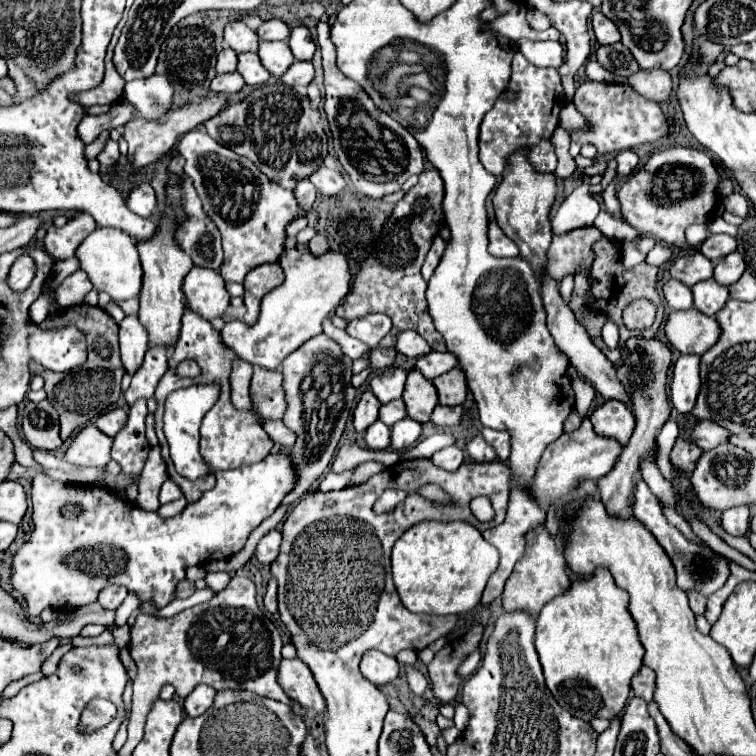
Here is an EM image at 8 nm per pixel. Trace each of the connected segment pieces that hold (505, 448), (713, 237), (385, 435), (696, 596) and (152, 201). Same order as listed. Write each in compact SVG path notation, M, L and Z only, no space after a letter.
M484 428L482 430L482 436L484 436L484 440L488 440L488 444L494 446L494 450L498 454L498 460L506 462L508 456L510 456L510 440L512 440L512 434L510 432L504 432L504 430Z
M710 234L702 244L700 244L700 252L710 258L712 262L728 256L730 252L736 250L736 238L728 236L728 234Z
M376 420L364 432L364 440L370 450L386 450L390 446L390 428L386 424L382 424L380 420Z
M686 592L690 598L690 608L694 610L694 614L704 614L706 610L706 598L700 596L700 592Z
M136 184L128 198L126 198L126 204L132 212L136 212L138 216L144 216L144 218L150 218L156 210L156 196L154 196L154 190L150 184Z

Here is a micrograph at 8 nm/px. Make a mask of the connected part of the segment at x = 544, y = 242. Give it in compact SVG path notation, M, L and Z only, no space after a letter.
M516 152L510 156L510 166L504 170L504 178L494 194L494 210L496 222L504 230L504 234L514 240L520 248L520 256L532 264L536 274L540 274L546 262L546 250L550 246L552 230L550 230L550 206L556 196L556 180L552 174L534 172L526 160L526 152Z

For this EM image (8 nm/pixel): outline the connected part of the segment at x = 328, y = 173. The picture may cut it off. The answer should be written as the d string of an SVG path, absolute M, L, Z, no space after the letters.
M326 166L318 168L318 170L310 176L310 182L316 186L316 190L318 190L322 196L334 196L334 194L338 194L338 192L346 186L342 174L336 172L336 170L330 170L330 168L326 168Z

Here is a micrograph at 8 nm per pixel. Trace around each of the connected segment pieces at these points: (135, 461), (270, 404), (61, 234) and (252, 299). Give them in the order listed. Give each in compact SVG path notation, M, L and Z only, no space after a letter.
M136 400L136 404L128 406L126 426L114 436L112 458L122 466L124 474L140 476L146 456L150 452L150 446L144 434L146 416L148 416L146 400Z
M254 368L250 380L250 400L262 418L282 418L286 412L286 396L282 388L284 376L280 372L268 372L266 368Z
M76 212L74 218L62 226L62 228L52 228L46 232L44 246L50 256L56 256L58 260L72 258L76 252L76 246L96 228L96 222L88 214Z
M262 264L260 268L248 272L244 280L244 304L248 308L244 322L248 326L256 324L256 316L260 316L260 302L264 294L274 290L282 282L284 282L284 274L278 264Z

